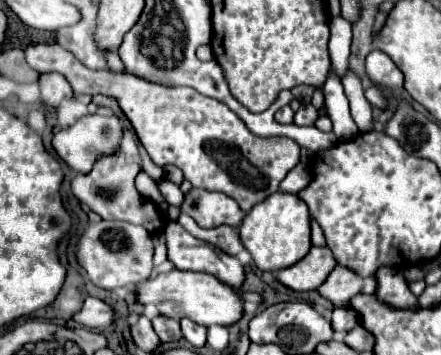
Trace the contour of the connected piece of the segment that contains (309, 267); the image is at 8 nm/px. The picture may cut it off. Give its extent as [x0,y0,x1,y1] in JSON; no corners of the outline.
[274,246,336,292]

